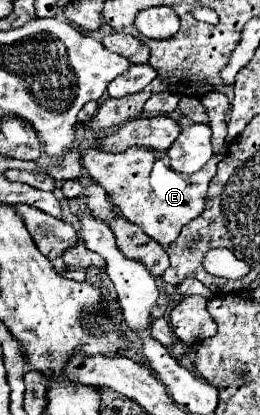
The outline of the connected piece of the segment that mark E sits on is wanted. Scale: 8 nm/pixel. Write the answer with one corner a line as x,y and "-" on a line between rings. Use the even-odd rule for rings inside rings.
95,147
85,153
83,165
89,177
103,189
107,189
109,199
121,209
123,217
139,225
151,239
155,239
163,249
167,249
169,243
179,237
183,225
201,215
207,187
215,177
217,165
223,157
225,151
213,155
201,171
185,175
169,167
169,155
165,151
131,147
127,149
127,153
105,153

